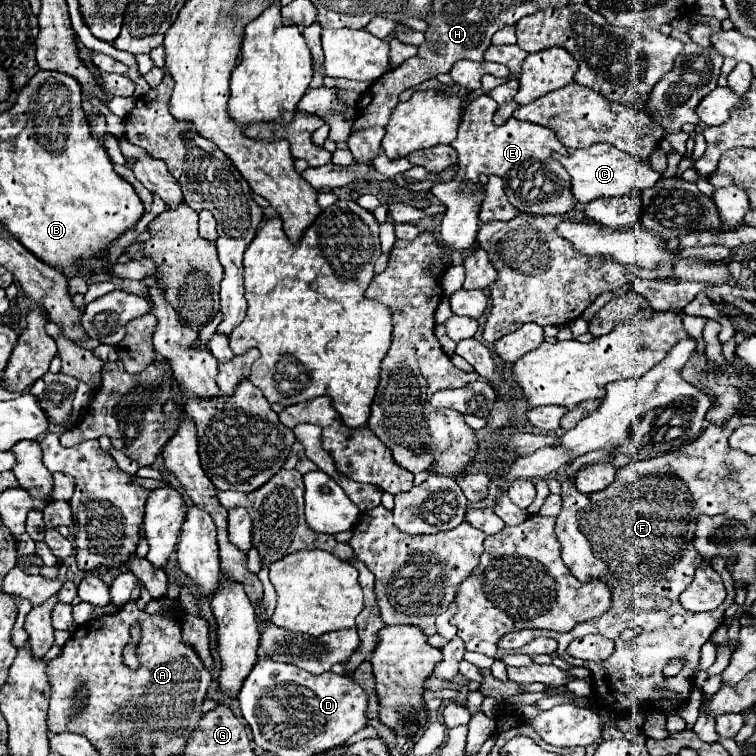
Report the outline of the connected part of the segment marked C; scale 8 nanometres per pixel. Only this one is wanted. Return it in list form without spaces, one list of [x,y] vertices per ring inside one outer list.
[[[596,143],[588,149],[576,149],[570,151],[570,155],[556,155],[556,161],[562,163],[562,167],[572,177],[572,193],[578,199],[578,203],[586,205],[598,197],[622,197],[628,193],[642,193],[648,187],[654,187],[660,179],[660,173],[652,169],[652,165],[644,159],[636,159],[634,155],[628,155],[626,151],[620,151],[606,143]]]

